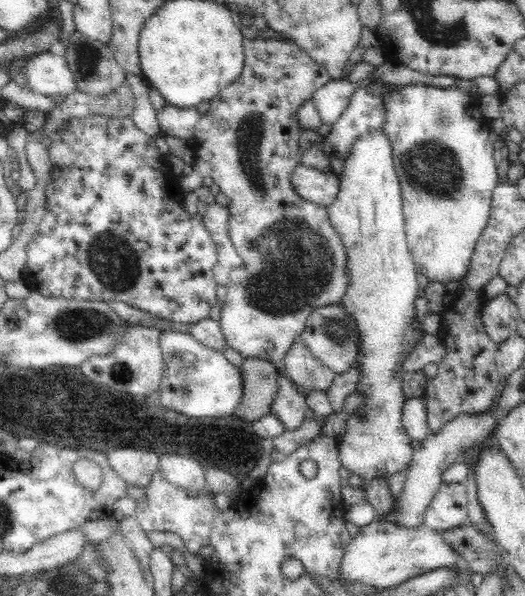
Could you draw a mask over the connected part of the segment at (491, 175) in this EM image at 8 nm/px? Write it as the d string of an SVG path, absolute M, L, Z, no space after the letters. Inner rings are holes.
M379 81L370 87L373 94L384 101L383 129L393 148L393 163L401 183L406 241L416 268L429 280L442 283L460 281L468 273L476 242L491 216L493 189L501 183L494 143L489 141L489 133L481 126L485 119L479 111L481 101L474 102L471 94L459 87L438 88L411 83L388 90Z

